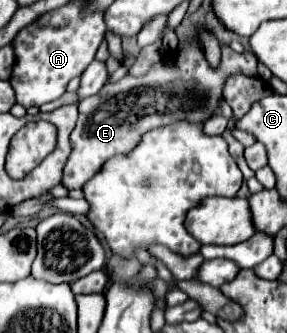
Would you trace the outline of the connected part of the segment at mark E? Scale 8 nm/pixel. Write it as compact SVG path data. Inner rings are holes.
M188 45L184 51L176 53L176 63L178 69L168 69L162 63L156 63L144 77L130 77L126 75L124 79L116 81L116 83L106 83L102 87L102 91L98 91L96 95L84 99L78 105L78 123L70 135L70 143L72 143L72 153L68 157L68 163L64 167L62 173L62 185L66 189L80 189L88 179L94 177L94 173L102 167L102 163L106 163L106 159L118 155L118 153L126 153L134 149L134 143L138 143L138 139L158 127L158 125L166 125L166 123L174 123L178 119L188 119L188 121L206 121L212 113L218 111L218 99L222 97L222 79L226 79L226 75L258 75L256 71L256 55L252 53L234 53L230 47L222 47L222 63L218 69L212 69L204 57L204 53L200 49L196 49L194 45Z

